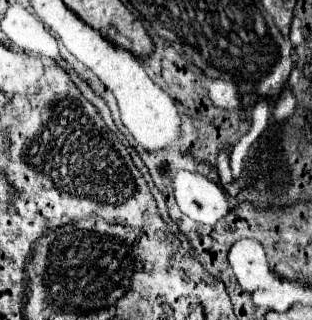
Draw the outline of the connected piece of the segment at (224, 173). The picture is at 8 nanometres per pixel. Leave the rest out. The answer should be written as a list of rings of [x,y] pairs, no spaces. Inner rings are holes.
[[[221,150],[217,156],[217,170],[219,170],[219,180],[223,186],[227,186],[233,178],[231,178],[231,166],[229,166],[229,152]]]

